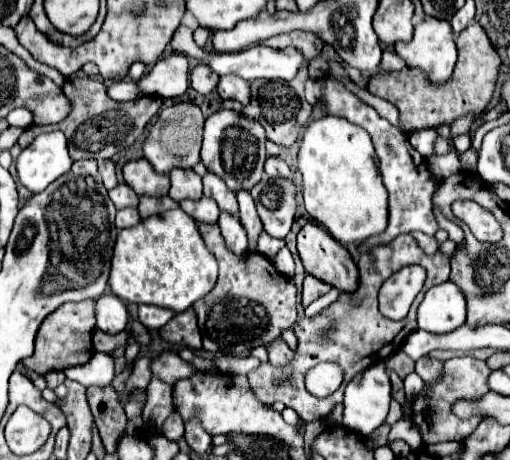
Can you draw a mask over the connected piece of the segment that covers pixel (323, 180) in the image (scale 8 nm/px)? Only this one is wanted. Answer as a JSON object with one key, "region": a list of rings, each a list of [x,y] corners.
{"region":[[[332,115],[310,123],[302,137],[298,169],[304,177],[302,195],[308,215],[324,225],[338,243],[360,245],[384,233],[388,227],[388,191],[380,179],[372,139],[362,127]]]}

